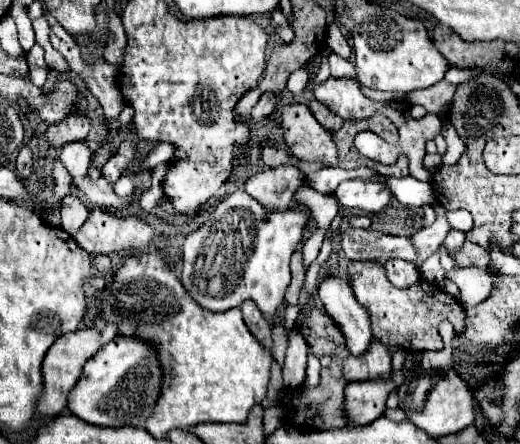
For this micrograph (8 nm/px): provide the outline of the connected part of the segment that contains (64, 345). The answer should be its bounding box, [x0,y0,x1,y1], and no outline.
[39,328,101,414]

